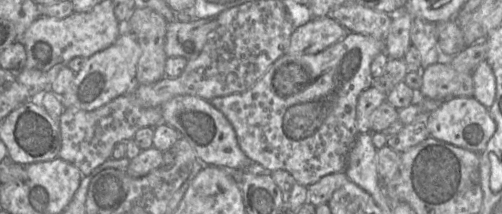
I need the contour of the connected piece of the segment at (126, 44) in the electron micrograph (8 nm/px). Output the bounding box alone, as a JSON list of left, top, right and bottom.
[60,24,141,111]

